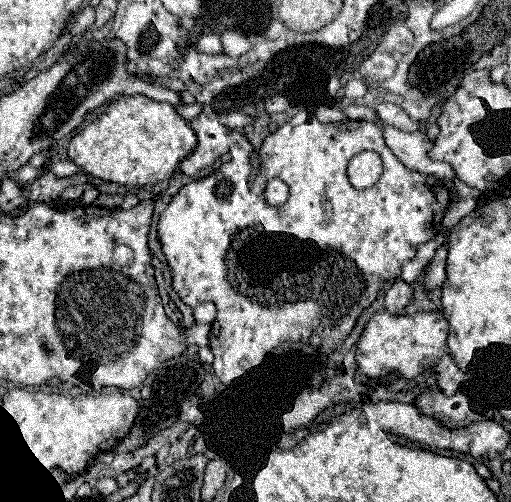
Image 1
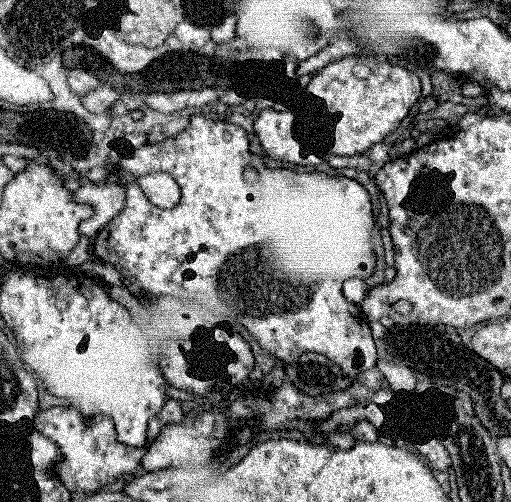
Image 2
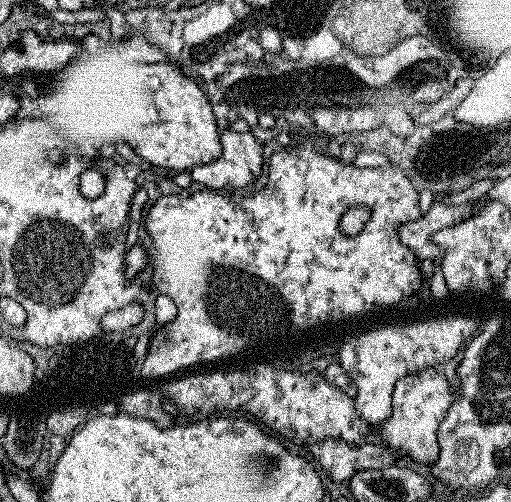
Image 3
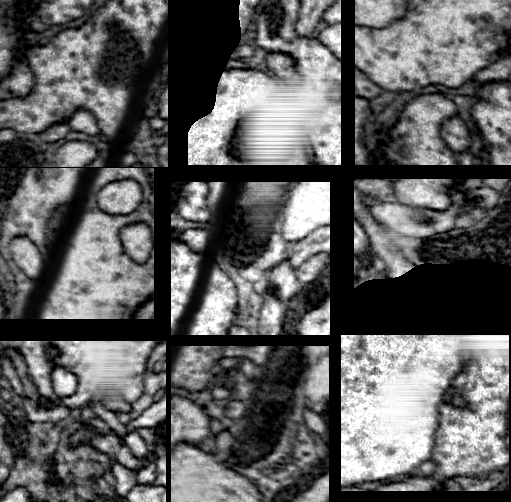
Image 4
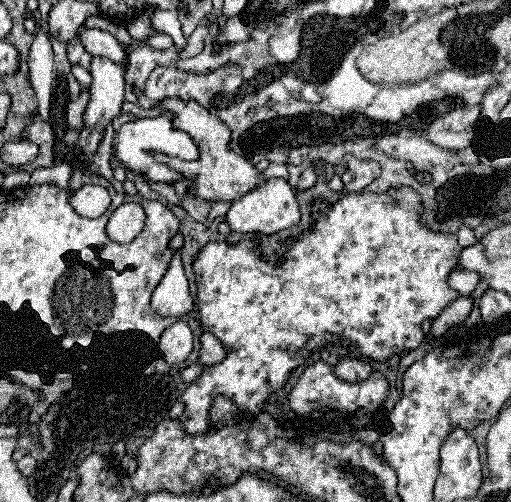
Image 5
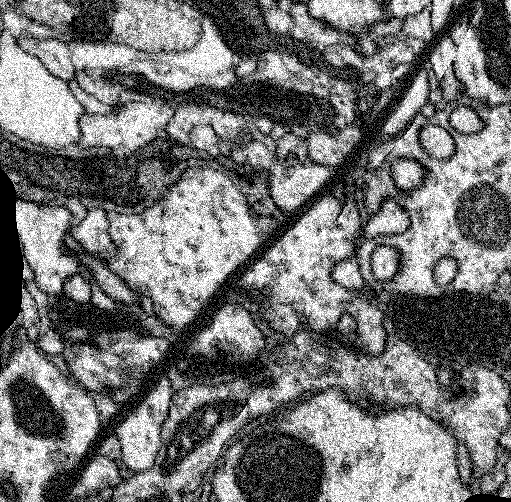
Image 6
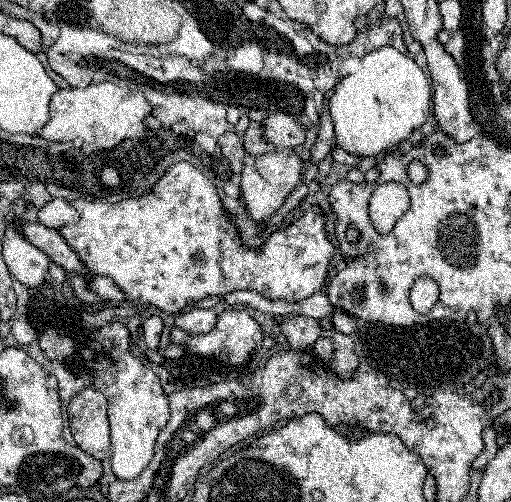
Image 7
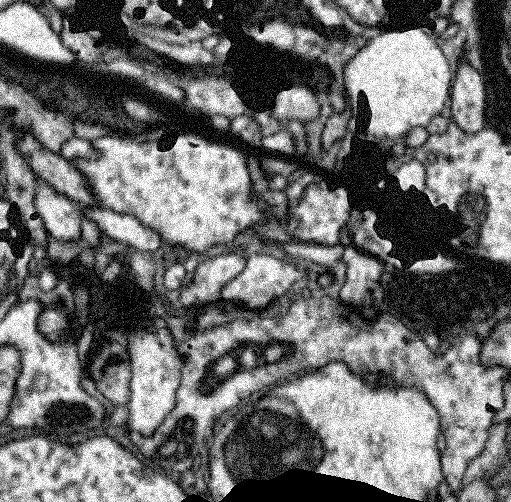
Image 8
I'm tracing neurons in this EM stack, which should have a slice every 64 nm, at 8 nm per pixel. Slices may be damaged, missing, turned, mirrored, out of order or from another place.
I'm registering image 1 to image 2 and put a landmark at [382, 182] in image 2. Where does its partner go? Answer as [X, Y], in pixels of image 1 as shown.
[143, 221]

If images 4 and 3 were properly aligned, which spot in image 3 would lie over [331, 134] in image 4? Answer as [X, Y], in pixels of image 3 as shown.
[281, 403]

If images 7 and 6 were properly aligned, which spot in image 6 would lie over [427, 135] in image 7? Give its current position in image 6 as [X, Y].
[447, 106]

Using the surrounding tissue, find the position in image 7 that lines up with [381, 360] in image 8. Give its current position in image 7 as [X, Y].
[359, 410]

